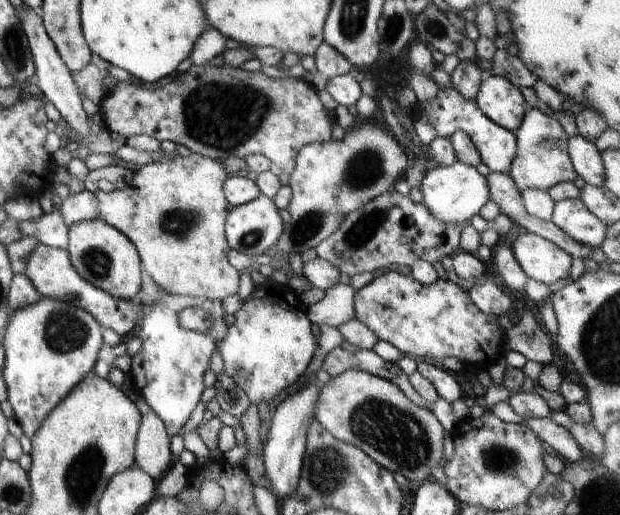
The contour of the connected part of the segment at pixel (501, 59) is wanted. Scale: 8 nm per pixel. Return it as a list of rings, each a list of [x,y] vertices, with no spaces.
[[[505,49],[497,50],[495,56],[491,60],[490,71],[484,71],[482,68],[481,70],[485,74],[500,76],[505,78],[505,80],[511,81],[518,89],[533,89],[533,86],[535,86],[537,82],[536,76],[533,76],[533,74],[527,70],[527,67],[521,62],[521,59],[518,56],[508,54]]]

